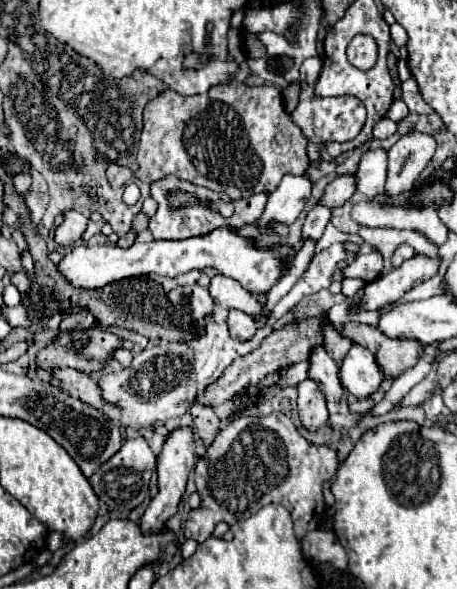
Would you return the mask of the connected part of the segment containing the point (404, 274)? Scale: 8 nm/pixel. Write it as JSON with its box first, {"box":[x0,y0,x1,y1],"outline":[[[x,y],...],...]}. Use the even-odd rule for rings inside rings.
{"box":[361,255,441,309],"outline":[[[415,255],[407,259],[401,267],[365,285],[365,297],[361,301],[361,307],[363,309],[383,309],[385,305],[399,301],[409,289],[435,277],[439,271],[439,265],[441,265],[439,257]]]}

